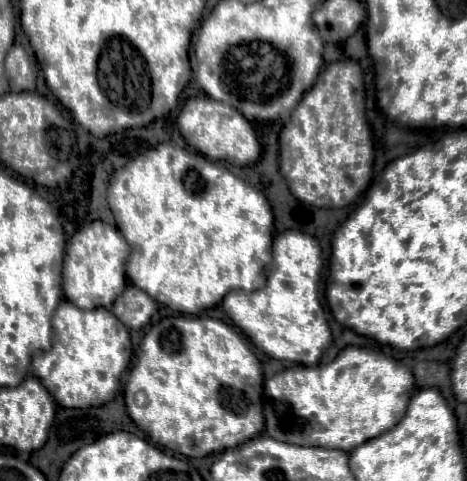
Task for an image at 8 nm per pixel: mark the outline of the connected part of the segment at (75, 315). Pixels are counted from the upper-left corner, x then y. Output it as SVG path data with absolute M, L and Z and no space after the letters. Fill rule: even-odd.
M62 300L52 318L52 348L50 352L36 352L32 358L32 372L40 378L54 400L64 408L92 408L102 406L114 398L120 389L120 376L130 365L132 342L126 326L106 308L82 310L68 300Z

